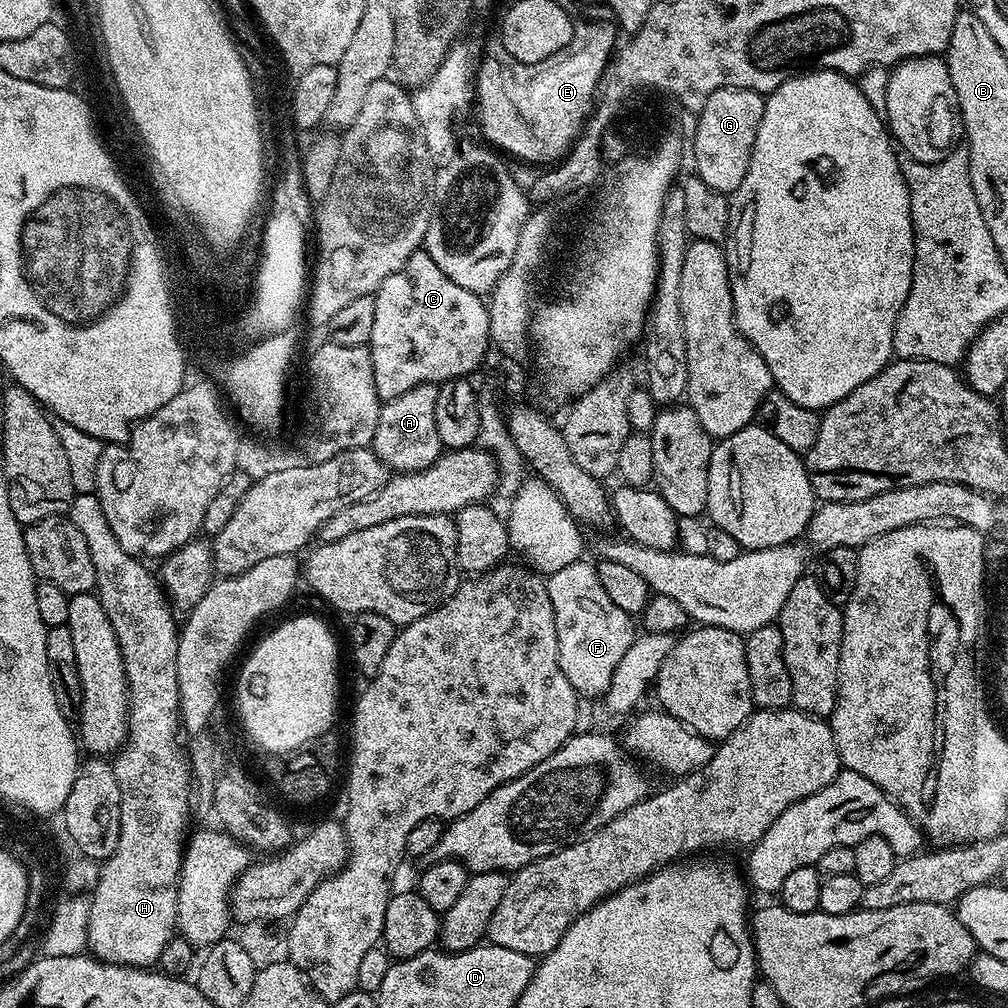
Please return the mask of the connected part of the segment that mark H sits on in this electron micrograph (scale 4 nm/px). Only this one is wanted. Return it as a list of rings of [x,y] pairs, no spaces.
[[[94,494],[73,495],[72,504],[69,506],[67,519],[71,520],[73,526],[86,538],[86,546],[90,546],[90,562],[94,562],[94,574],[96,575],[96,587],[94,589],[96,597],[102,602],[102,610],[106,612],[110,626],[114,628],[118,646],[122,654],[122,662],[126,672],[126,682],[128,683],[128,737],[120,751],[115,753],[111,761],[114,774],[118,778],[118,790],[120,791],[120,833],[118,834],[118,844],[114,846],[114,854],[110,854],[108,859],[99,865],[99,876],[95,887],[91,889],[90,899],[88,900],[88,939],[86,948],[91,955],[98,960],[105,960],[107,964],[121,964],[127,968],[147,968],[151,969],[157,963],[162,954],[162,946],[170,942],[176,927],[176,882],[180,878],[180,864],[184,860],[184,850],[186,847],[186,832],[184,827],[190,819],[190,801],[192,799],[192,773],[189,761],[185,753],[180,753],[180,744],[176,741],[176,735],[181,735],[182,725],[180,723],[180,703],[178,702],[178,670],[176,669],[176,651],[178,650],[178,620],[172,617],[173,607],[162,587],[161,581],[155,575],[148,573],[149,565],[141,562],[137,557],[126,554],[122,546],[118,546],[118,540],[110,530],[106,522],[106,516],[102,514],[102,506]]]

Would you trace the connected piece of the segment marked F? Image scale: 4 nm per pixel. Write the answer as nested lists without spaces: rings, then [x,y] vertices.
[[[577,562],[547,577],[548,593],[554,610],[558,658],[562,674],[570,678],[570,686],[581,697],[603,697],[614,677],[614,670],[634,639],[633,617],[618,610],[602,590],[598,574],[590,563]]]

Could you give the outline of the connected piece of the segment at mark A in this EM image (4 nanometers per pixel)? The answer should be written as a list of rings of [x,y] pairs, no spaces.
[[[419,384],[414,386],[414,390],[406,390],[398,398],[387,401],[381,407],[378,418],[378,430],[374,430],[374,438],[371,442],[371,449],[378,454],[378,458],[383,464],[387,464],[389,469],[396,472],[417,472],[426,470],[440,457],[442,445],[438,438],[438,422],[434,422],[434,406],[438,406],[438,387],[435,384]]]

